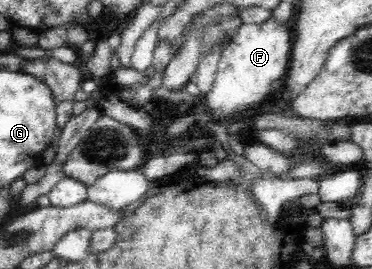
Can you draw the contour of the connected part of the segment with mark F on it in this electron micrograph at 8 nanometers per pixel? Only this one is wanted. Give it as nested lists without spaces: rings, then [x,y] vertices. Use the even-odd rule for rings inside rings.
[[[274,16],[261,25],[243,24],[223,51],[215,84],[207,95],[207,107],[217,117],[231,117],[239,111],[253,109],[269,95],[271,84],[285,77],[290,67],[290,55],[293,45],[292,21],[279,23]]]

